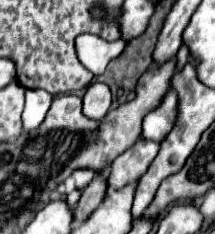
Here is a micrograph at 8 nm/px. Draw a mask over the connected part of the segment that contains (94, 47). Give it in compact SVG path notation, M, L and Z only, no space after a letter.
M89 33L79 36L76 42L78 59L94 76L104 74L108 62L116 58L124 50L124 46L124 40L104 42L99 36Z

